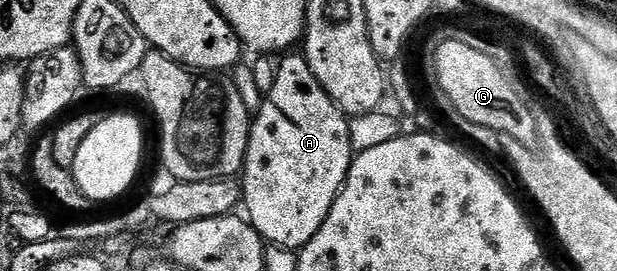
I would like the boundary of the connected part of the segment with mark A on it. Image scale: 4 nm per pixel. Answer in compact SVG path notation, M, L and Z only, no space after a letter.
M295 55L284 56L284 61L278 62L272 90L263 97L263 106L254 114L241 184L242 204L247 205L246 220L263 236L264 242L298 251L307 246L317 231L321 231L321 223L325 223L347 178L353 150L348 114L336 105L321 83L317 83L313 71L307 66L307 58L291 56Z

